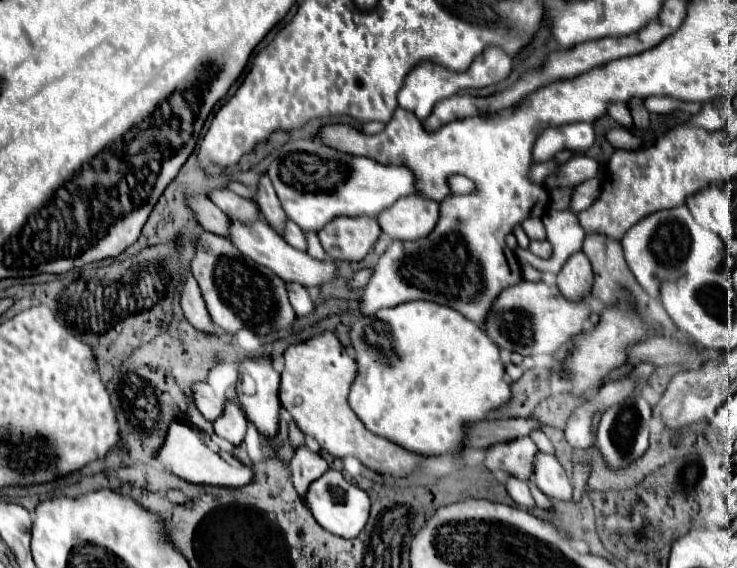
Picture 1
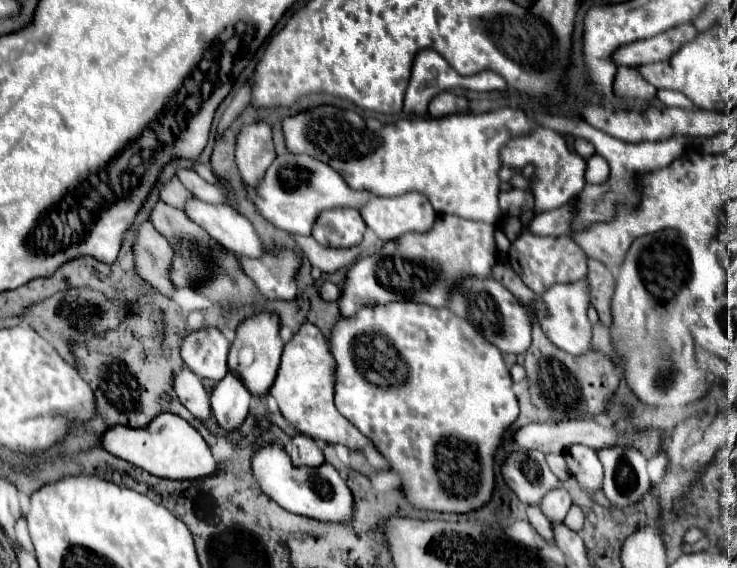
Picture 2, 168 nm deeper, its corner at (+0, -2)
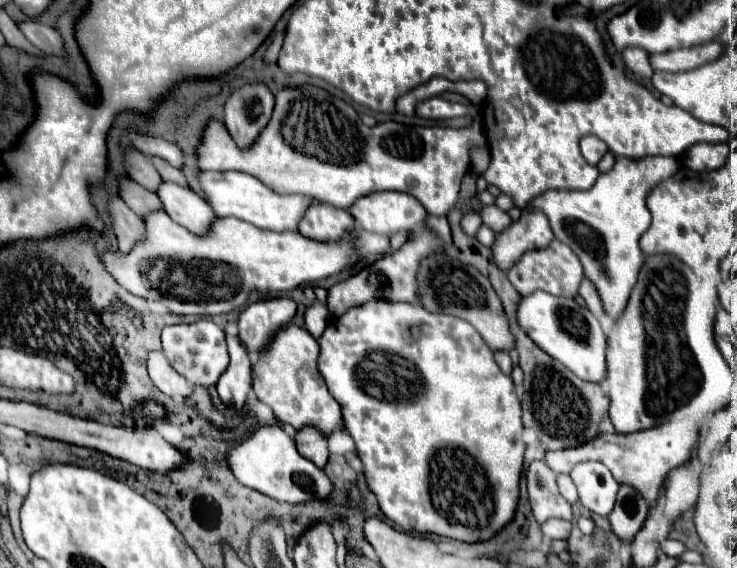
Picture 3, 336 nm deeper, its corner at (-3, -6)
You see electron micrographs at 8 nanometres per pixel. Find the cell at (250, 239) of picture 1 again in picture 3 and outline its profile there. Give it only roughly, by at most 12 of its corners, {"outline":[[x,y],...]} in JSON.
{"outline":[[161,182],[155,194],[169,218],[191,232],[215,220],[197,192]]}

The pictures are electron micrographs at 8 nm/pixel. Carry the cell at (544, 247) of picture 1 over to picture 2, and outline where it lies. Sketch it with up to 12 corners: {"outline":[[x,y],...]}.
{"outline":[[524,232],[510,248],[536,294],[586,276],[586,254],[570,236]]}

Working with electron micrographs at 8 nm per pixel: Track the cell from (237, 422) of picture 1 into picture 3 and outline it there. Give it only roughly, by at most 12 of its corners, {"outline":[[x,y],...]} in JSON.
{"outline":[[239,336],[225,338],[231,362],[217,382],[225,404],[251,392],[251,356]]}

